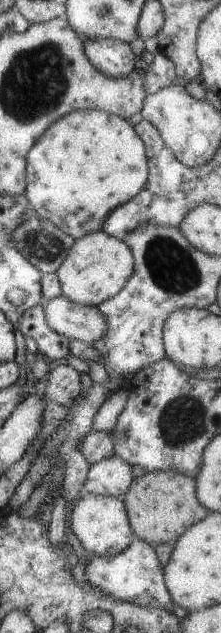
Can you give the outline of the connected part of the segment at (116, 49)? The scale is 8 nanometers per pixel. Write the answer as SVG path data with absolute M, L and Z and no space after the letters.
M82 39L90 63L107 77L126 77L135 70L136 57L129 43L116 39Z

